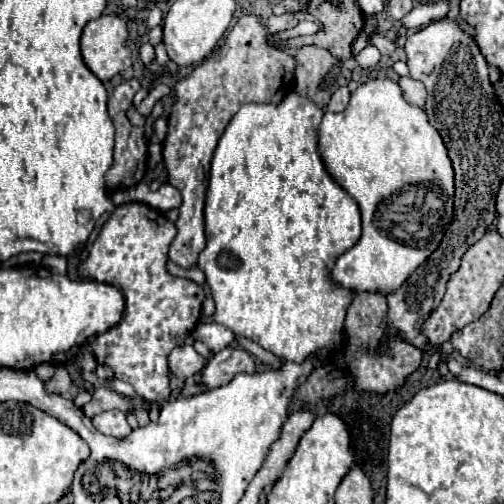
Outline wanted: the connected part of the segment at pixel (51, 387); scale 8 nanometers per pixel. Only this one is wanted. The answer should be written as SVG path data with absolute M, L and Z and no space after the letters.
M57 368L53 378L45 382L45 390L47 392L53 392L53 394L65 394L71 386L71 378L69 378L69 372L65 368Z

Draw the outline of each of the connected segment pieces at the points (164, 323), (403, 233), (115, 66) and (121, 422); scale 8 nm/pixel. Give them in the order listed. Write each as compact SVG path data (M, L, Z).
M131 202L131 204L123 204L123 206L119 206L117 210L113 210L111 212L111 218L105 222L105 226L101 228L101 232L99 232L99 236L95 238L95 242L93 242L93 246L91 246L91 250L89 250L89 256L79 264L79 268L77 268L77 274L81 276L81 278L95 278L97 282L105 282L105 284L113 284L113 286L117 286L121 292L123 292L123 296L125 296L125 314L123 314L123 318L121 318L121 322L117 324L117 326L113 326L113 328L109 328L105 334L99 334L99 336L95 336L95 340L91 342L91 350L93 350L93 354L95 354L95 360L97 360L97 364L107 364L113 372L115 372L115 378L119 378L119 380L125 380L125 382L129 382L133 388L135 388L135 392L137 392L137 396L141 398L141 400L145 400L145 402L165 402L169 396L171 396L171 386L169 386L169 368L167 368L167 356L169 356L169 352L175 348L175 346L181 346L183 342L185 342L185 338L187 338L187 334L195 328L195 324L199 322L199 318L201 318L201 304L203 304L203 300L205 300L205 292L203 292L203 288L199 286L199 284L195 284L193 280L187 280L187 278L177 278L177 276L173 276L171 272L167 272L167 260L169 260L169 244L173 242L173 238L175 238L175 234L177 234L177 228L175 228L175 224L161 212L161 210L155 210L155 208L151 208L151 206L147 206L147 204L141 204L141 202Z
M373 78L351 94L351 102L343 112L323 114L317 138L327 172L351 198L355 198L363 226L361 240L337 258L333 280L355 292L367 290L387 294L397 290L439 246L453 220L453 166L439 132L429 124L423 108L403 100L397 82Z
M103 14L95 20L89 20L81 34L81 52L89 70L101 80L107 82L115 74L121 74L131 66L131 50L127 46L127 26L119 16Z
M109 410L109 412L101 412L97 416L93 416L93 426L107 436L115 436L115 438L125 438L131 434L131 426L127 424L127 414L121 410Z

